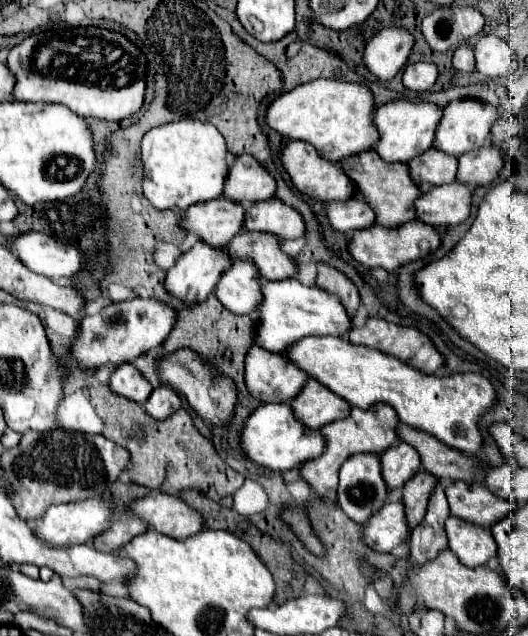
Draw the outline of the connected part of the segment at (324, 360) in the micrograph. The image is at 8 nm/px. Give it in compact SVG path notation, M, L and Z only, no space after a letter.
M302 337L294 345L288 345L282 355L308 377L320 381L354 407L368 409L370 405L382 401L394 407L400 423L420 429L464 455L474 455L482 447L478 417L496 401L494 387L482 375L424 375L396 357L388 357L362 345L352 345L340 337Z

